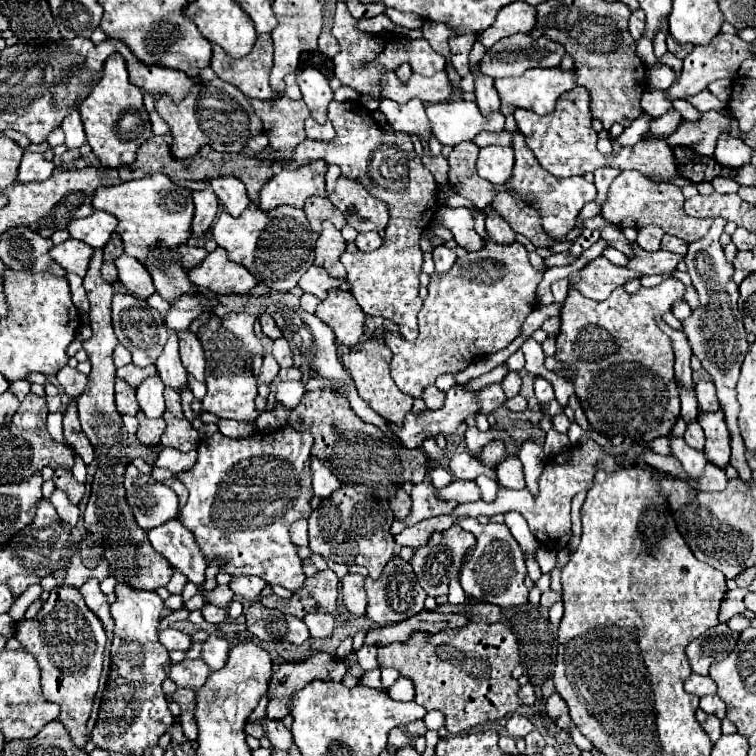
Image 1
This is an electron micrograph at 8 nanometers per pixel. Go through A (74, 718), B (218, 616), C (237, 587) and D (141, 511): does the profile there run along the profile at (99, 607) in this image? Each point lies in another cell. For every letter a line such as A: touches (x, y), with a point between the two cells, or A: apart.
A: touches (92, 610)
B: apart
C: apart
D: apart

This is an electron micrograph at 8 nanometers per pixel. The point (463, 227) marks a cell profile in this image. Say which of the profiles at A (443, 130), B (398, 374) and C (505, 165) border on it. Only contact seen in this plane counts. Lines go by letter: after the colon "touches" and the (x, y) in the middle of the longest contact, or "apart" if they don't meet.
A: apart
B: touches (479, 248)
C: apart

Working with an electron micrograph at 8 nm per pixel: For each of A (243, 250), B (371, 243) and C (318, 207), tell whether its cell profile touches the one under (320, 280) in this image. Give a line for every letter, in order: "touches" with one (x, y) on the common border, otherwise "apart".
A: touches (304, 273)
B: apart
C: apart

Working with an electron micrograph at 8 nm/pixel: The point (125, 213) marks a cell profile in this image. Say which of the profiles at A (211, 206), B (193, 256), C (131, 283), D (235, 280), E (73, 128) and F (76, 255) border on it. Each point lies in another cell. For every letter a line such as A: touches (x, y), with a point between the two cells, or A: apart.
A: touches (193, 213)
B: touches (181, 257)
C: touches (144, 268)
D: touches (190, 279)
E: apart
F: apart

